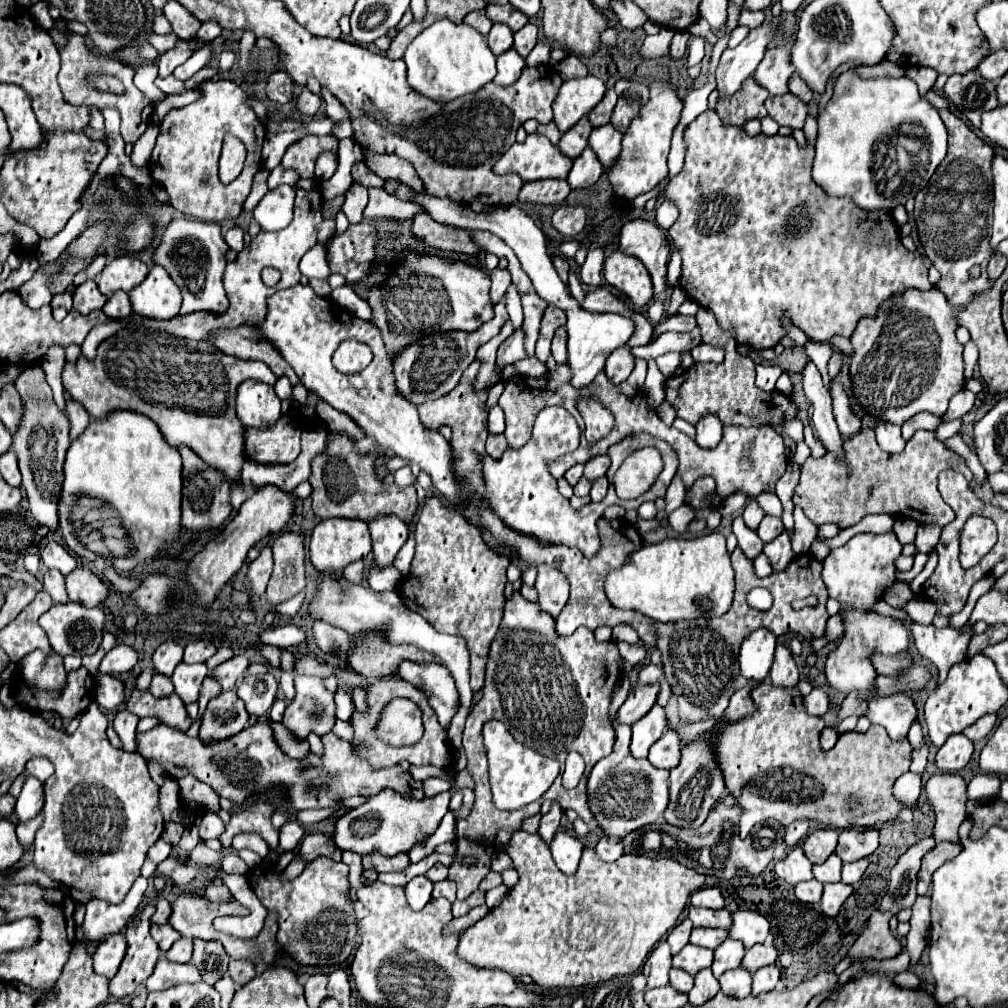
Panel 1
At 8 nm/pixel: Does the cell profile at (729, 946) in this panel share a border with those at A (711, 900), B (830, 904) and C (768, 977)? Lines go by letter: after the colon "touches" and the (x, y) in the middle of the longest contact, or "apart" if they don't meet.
A: apart
B: apart
C: apart

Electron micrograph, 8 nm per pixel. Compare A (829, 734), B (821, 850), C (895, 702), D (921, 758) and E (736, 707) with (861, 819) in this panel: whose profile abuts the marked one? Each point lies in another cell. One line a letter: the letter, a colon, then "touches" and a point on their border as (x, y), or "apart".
A: touches (820, 743)
B: touches (831, 827)
C: touches (887, 732)
D: touches (910, 760)
E: touches (753, 703)

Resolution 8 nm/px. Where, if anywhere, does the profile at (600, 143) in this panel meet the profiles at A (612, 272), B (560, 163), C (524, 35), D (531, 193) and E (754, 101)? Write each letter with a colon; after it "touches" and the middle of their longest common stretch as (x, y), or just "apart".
A: apart
B: apart
C: apart
D: apart
E: apart

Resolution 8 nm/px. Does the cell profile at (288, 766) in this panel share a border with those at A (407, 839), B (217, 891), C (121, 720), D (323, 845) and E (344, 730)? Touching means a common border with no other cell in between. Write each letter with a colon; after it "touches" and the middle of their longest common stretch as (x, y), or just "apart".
A: touches (391, 789)
B: apart
C: touches (137, 742)
D: apart
E: touches (342, 739)

